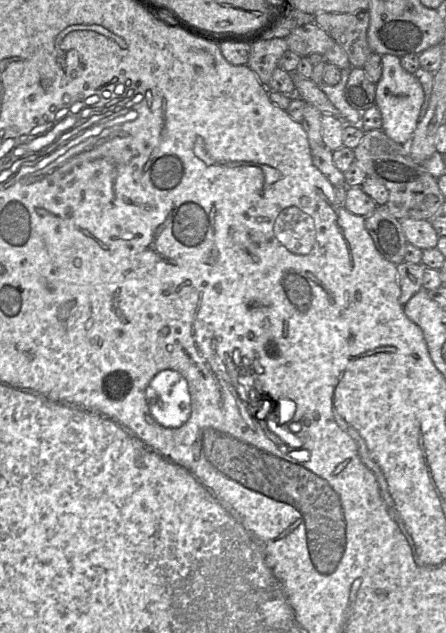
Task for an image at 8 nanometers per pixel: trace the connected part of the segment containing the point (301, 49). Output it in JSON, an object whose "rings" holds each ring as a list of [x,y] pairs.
{"rings":[[[314,22],[296,27],[285,39],[289,50],[300,57],[311,53],[323,55],[334,43],[330,35]]]}

